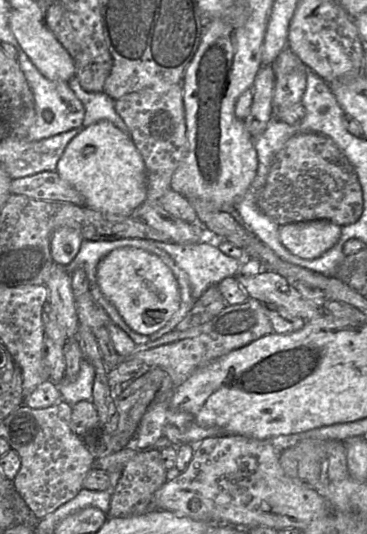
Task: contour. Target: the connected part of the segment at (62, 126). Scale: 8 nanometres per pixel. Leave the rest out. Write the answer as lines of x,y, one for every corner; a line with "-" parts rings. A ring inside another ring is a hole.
18,46
17,50
19,51
17,61
30,85
35,101
35,120
29,128
26,138
29,141
39,141
81,127
85,114
84,107
70,89
68,82
61,80
51,81
47,79
38,71
20,46
-
46,109
53,112
54,117
51,122
46,122
42,117
42,112

